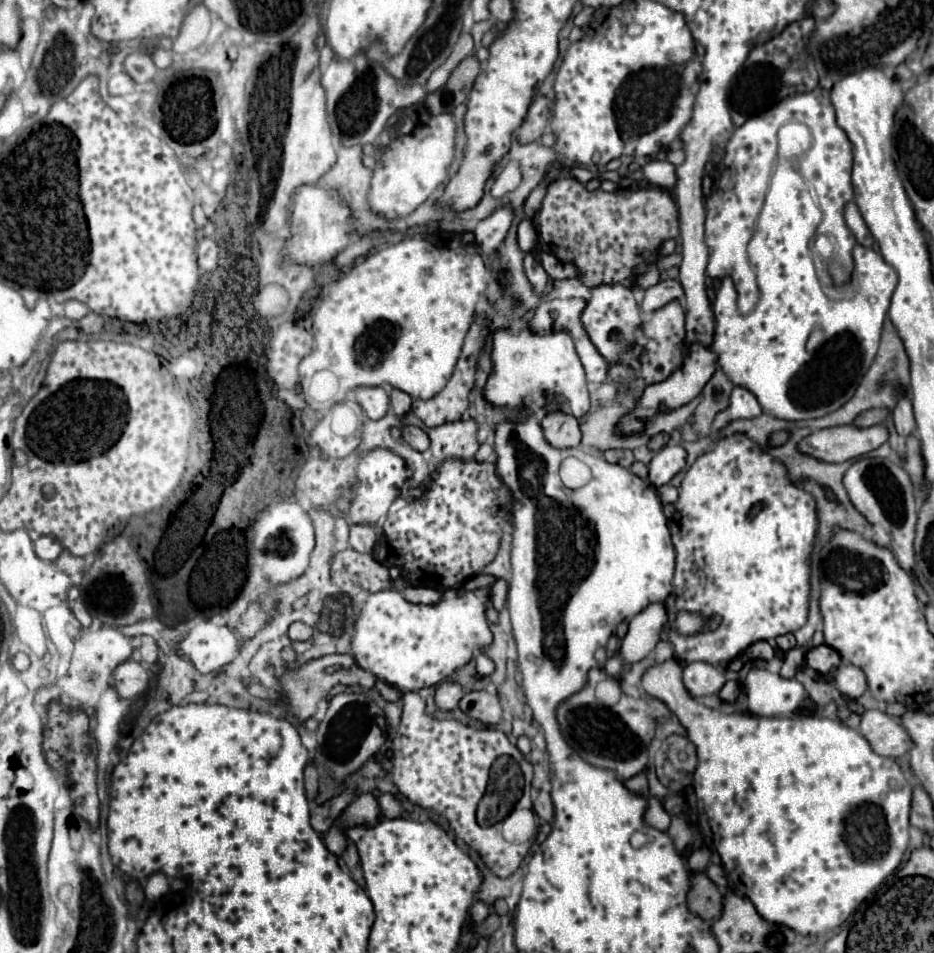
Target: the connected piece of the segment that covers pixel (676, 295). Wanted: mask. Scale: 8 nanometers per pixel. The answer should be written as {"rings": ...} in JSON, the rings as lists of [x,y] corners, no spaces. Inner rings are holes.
{"rings":[[[665,279],[665,281],[659,281],[655,287],[649,287],[645,291],[641,309],[643,311],[657,311],[675,299],[683,301],[683,287],[679,281]]]}

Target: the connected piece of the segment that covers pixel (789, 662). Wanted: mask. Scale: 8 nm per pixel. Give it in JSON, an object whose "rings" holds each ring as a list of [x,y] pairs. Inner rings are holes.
{"rings":[[[791,649],[791,651],[787,651],[787,653],[785,653],[783,667],[781,667],[779,675],[783,675],[785,679],[791,679],[791,677],[797,673],[797,669],[801,667],[805,651],[807,651],[807,649]]]}

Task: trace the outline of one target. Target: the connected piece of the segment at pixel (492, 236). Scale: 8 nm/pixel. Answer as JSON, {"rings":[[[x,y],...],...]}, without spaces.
{"rings":[[[503,207],[503,209],[497,209],[491,217],[483,219],[483,221],[465,223],[465,231],[473,231],[477,245],[487,253],[489,259],[495,259],[495,249],[505,239],[511,219],[513,219],[511,209]]]}

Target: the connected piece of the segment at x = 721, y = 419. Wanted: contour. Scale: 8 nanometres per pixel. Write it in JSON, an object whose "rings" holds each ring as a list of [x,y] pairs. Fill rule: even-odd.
{"rings":[[[733,387],[729,405],[715,417],[713,429],[719,431],[735,419],[741,419],[741,417],[751,419],[751,417],[759,417],[761,413],[763,413],[763,409],[759,407],[759,401],[755,399],[755,395],[751,395],[751,391],[747,391],[745,387]]]}

